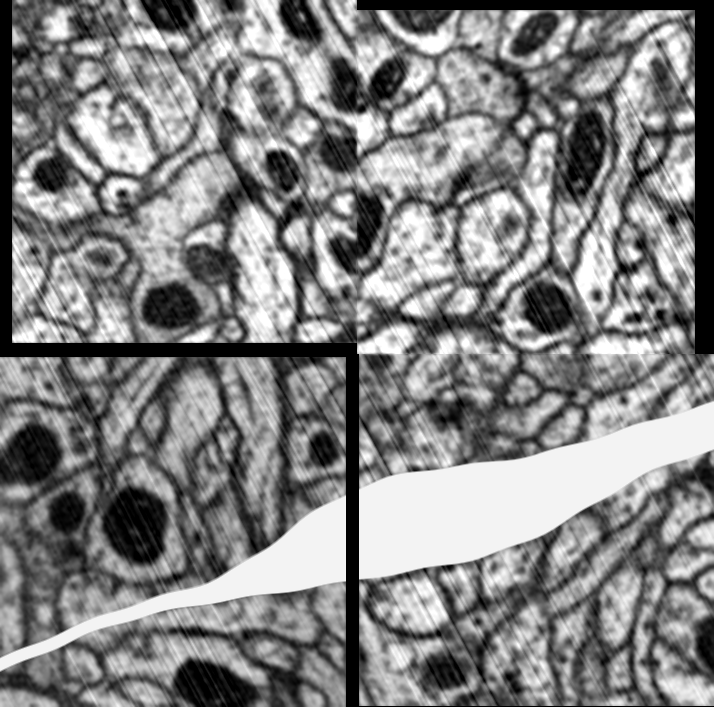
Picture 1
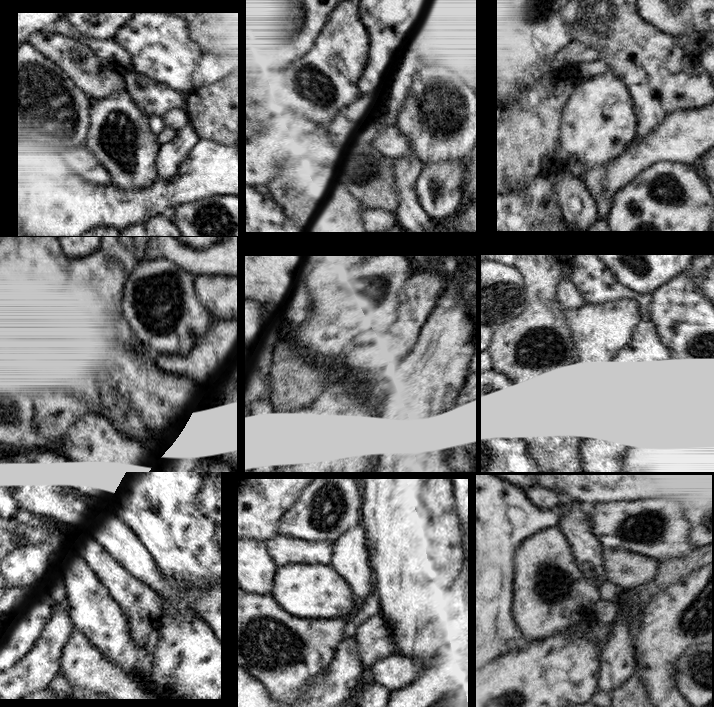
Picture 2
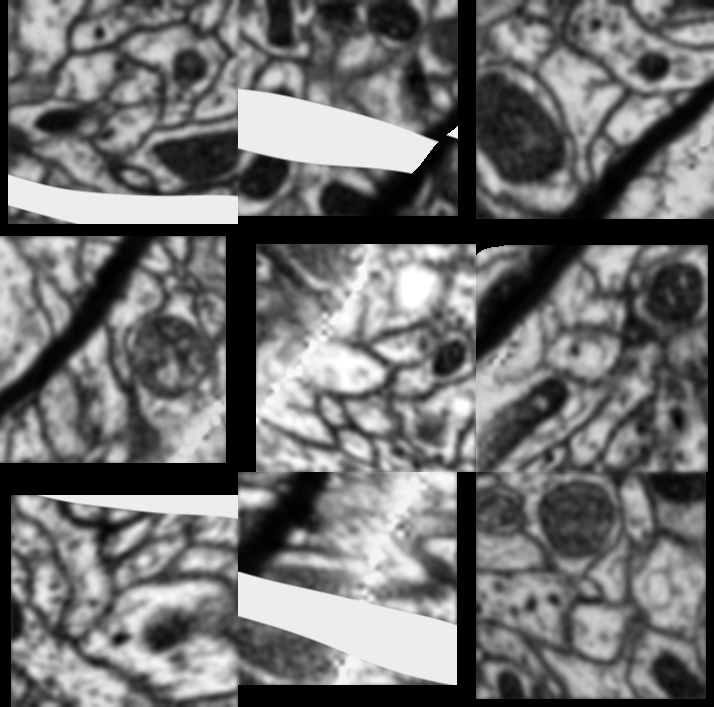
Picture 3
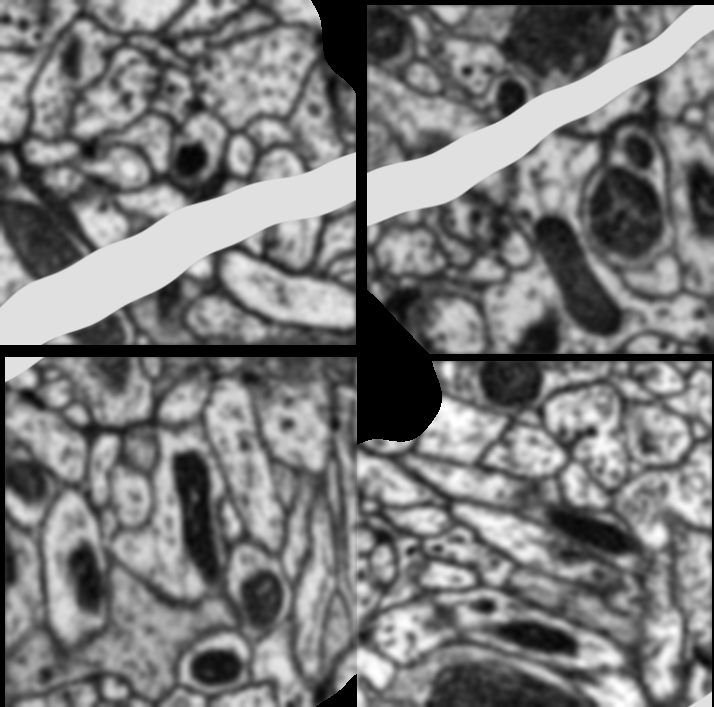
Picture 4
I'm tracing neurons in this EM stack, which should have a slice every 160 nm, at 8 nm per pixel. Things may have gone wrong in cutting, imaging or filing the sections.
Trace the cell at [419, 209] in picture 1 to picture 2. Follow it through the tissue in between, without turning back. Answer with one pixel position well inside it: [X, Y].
[271, 266]

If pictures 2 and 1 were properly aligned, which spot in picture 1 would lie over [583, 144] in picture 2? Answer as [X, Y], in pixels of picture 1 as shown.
[132, 143]

